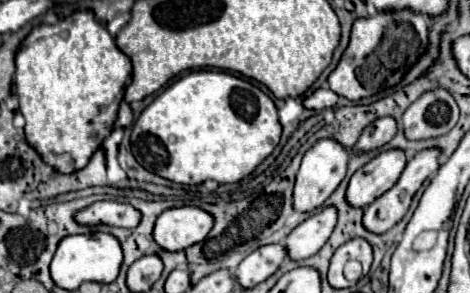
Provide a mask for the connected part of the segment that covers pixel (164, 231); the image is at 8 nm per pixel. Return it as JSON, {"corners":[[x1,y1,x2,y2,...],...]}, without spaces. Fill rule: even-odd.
{"corners":[[196,206,170,208,158,216,152,236,160,248,178,252,202,242,208,236,212,224,212,216]]}

